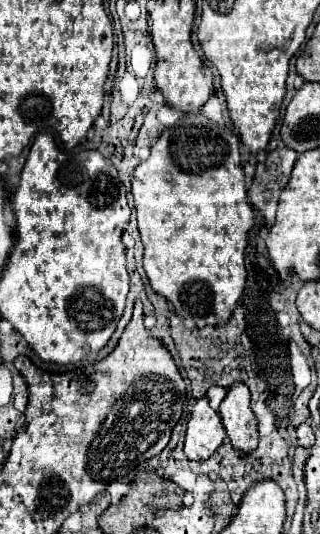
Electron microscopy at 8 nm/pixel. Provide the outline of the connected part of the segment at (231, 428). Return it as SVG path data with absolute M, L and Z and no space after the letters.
M234 382L220 404L220 418L232 446L240 452L252 452L258 446L256 420L250 410L250 390L244 382Z

